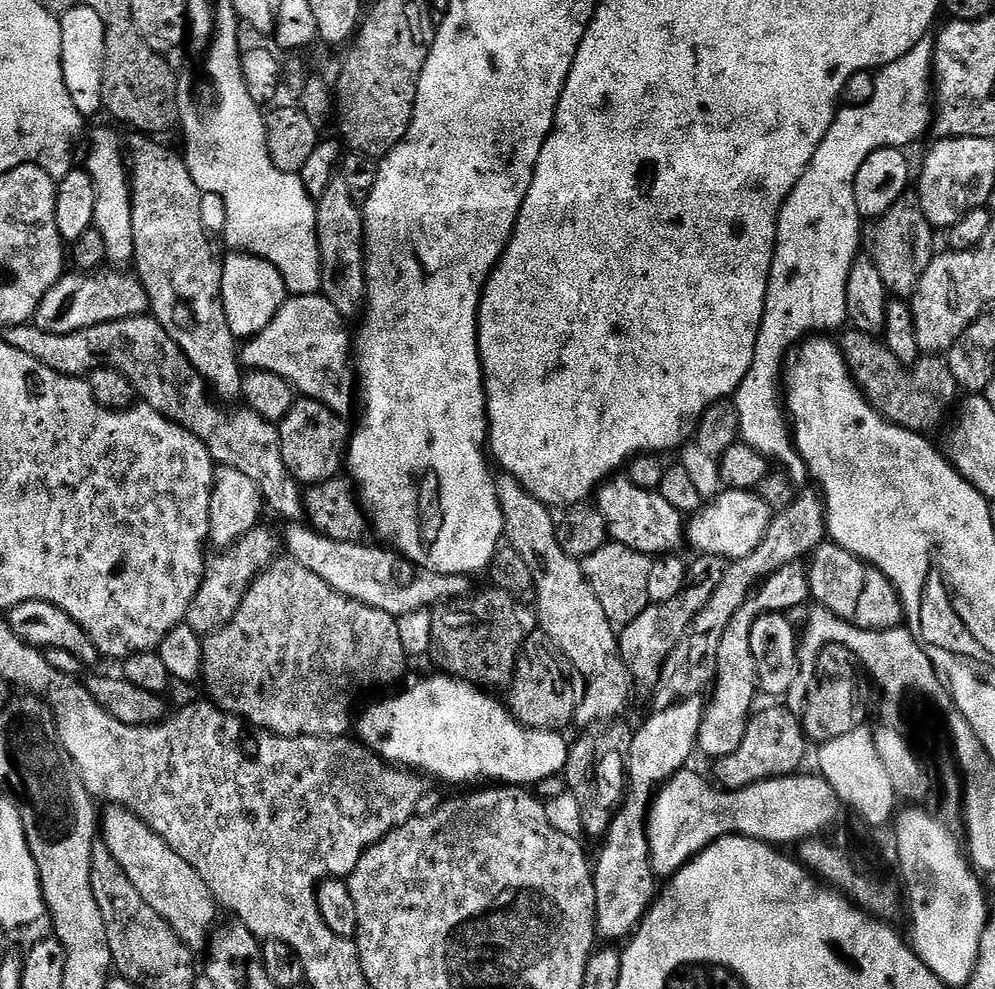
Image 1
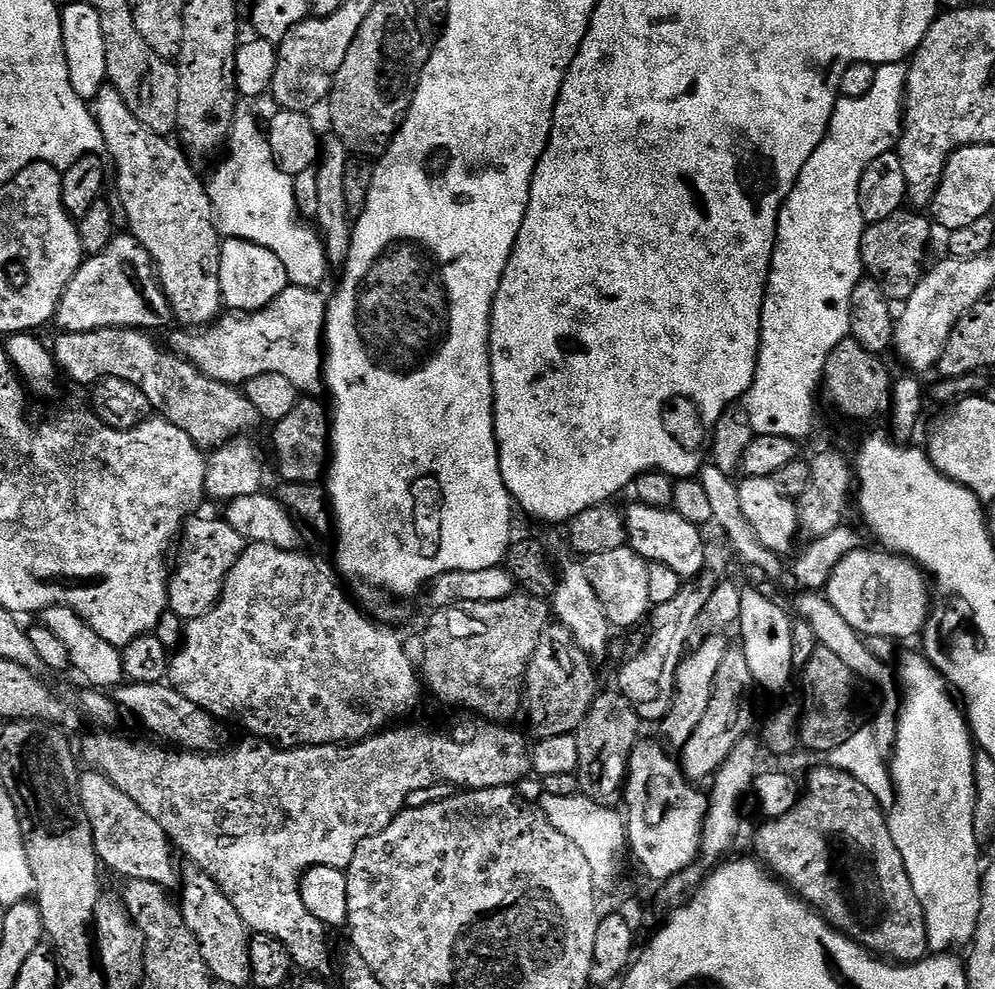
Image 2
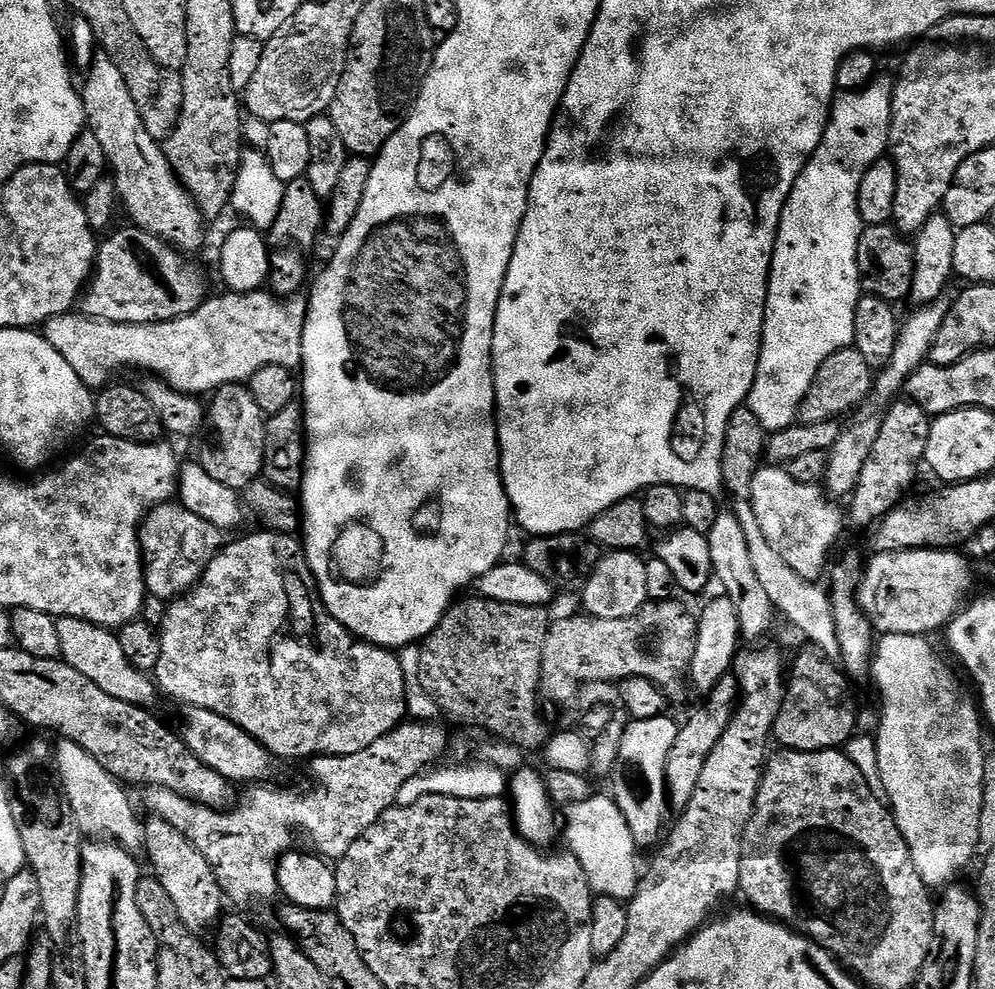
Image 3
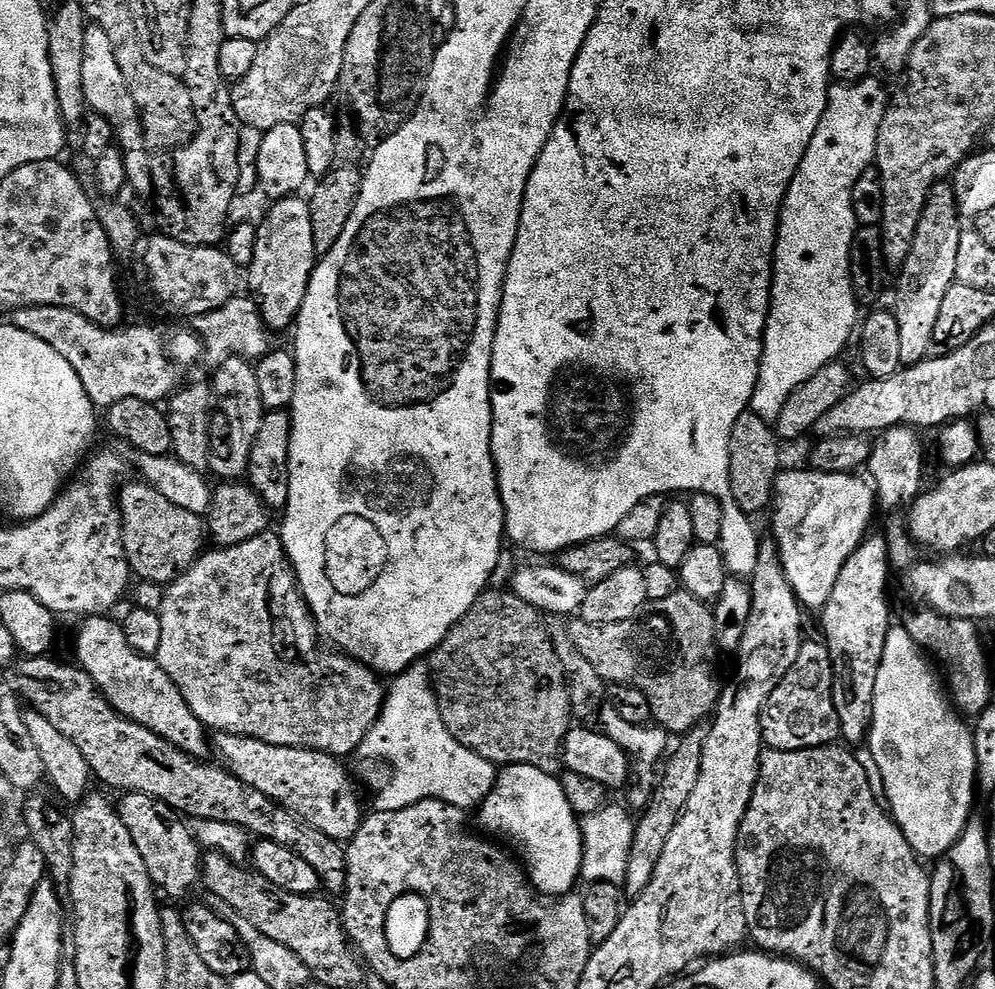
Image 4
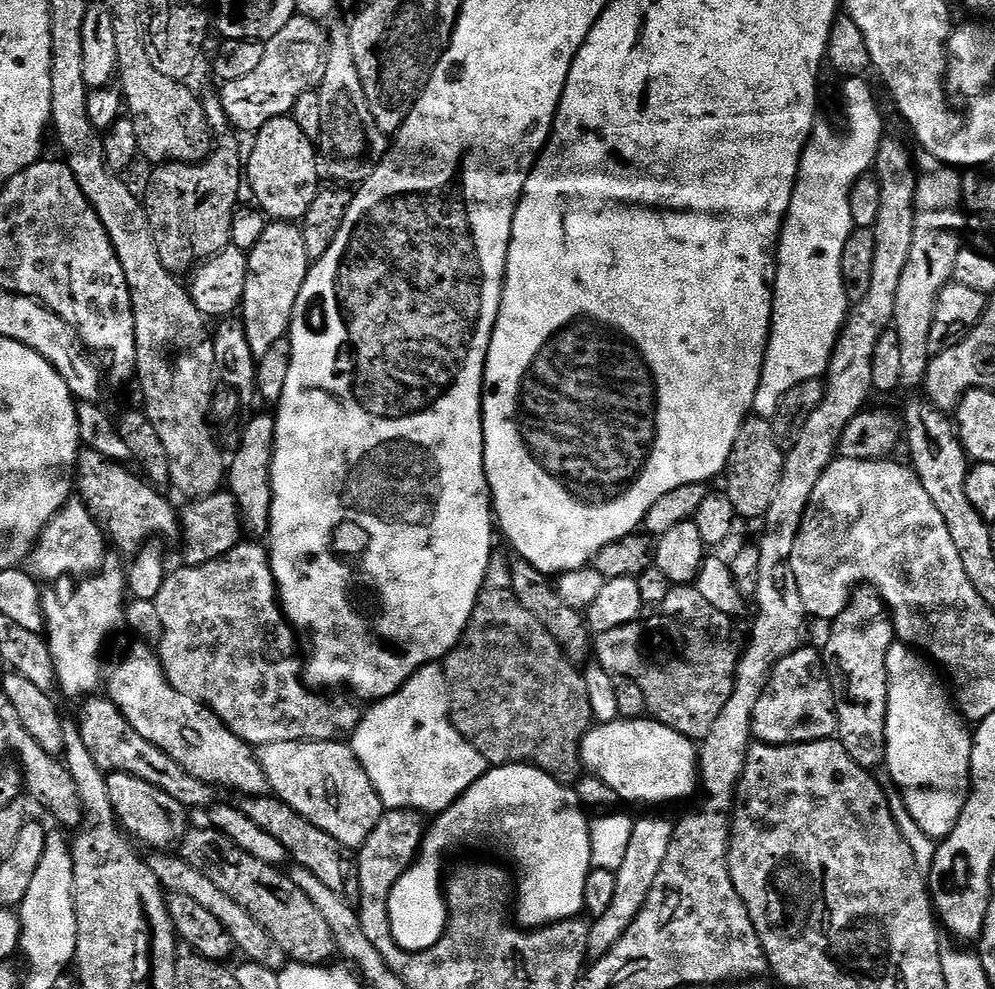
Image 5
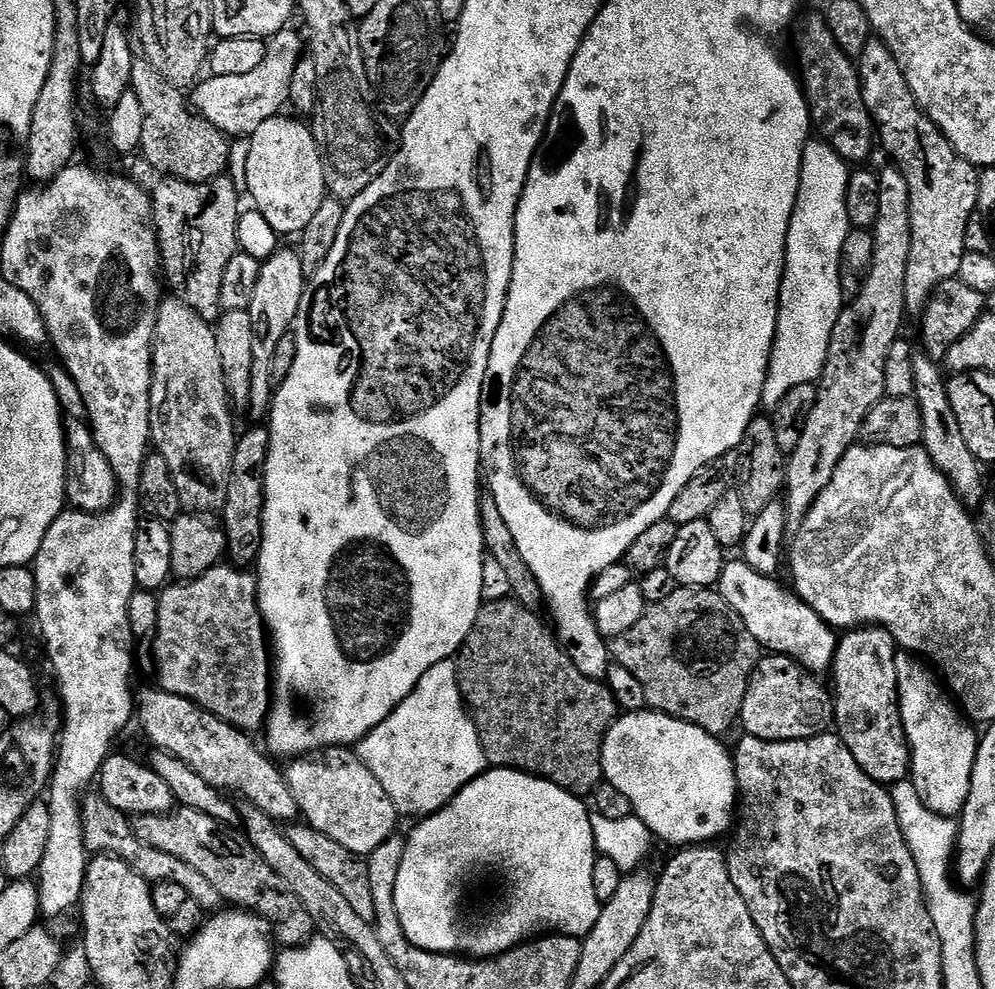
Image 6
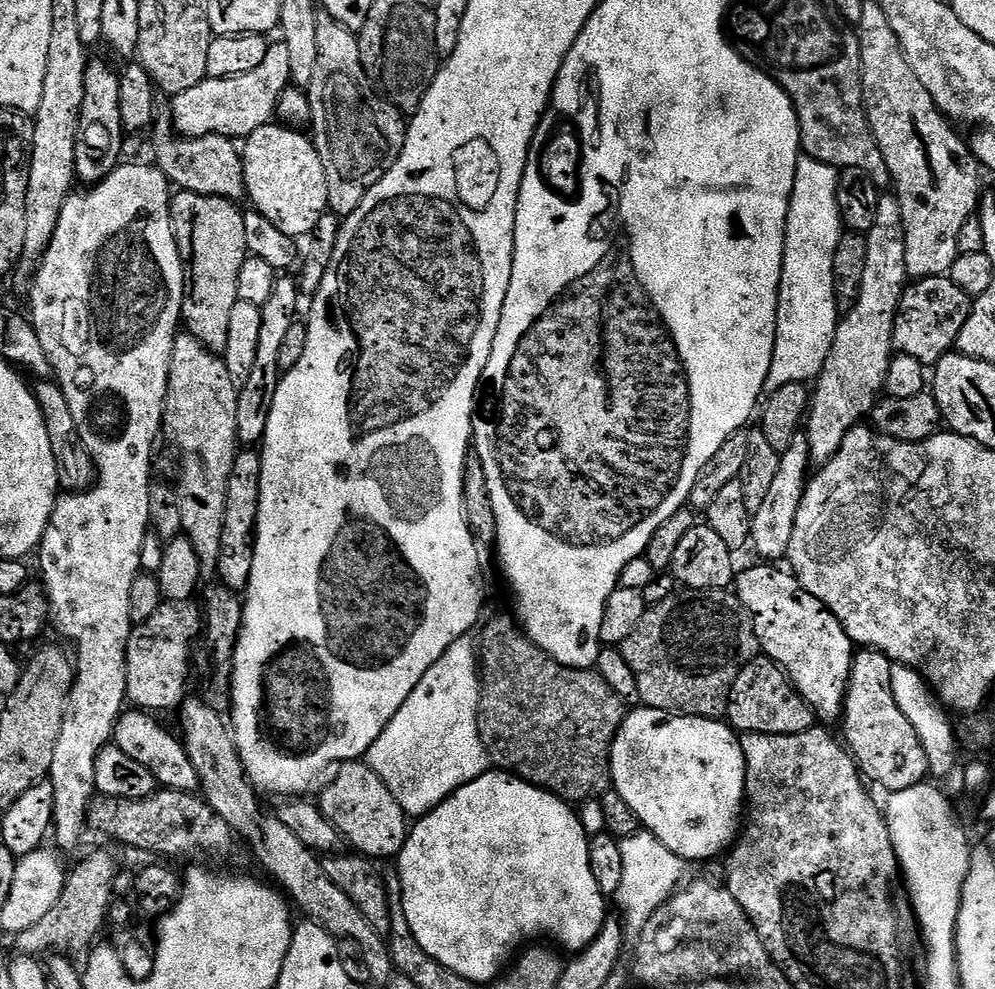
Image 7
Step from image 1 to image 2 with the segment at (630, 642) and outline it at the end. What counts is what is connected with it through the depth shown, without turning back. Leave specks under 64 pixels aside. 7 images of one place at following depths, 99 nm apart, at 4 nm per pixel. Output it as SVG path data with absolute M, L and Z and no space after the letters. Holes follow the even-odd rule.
M705 570L699 576L687 581L671 602L662 602L653 607L650 613L653 632L649 634L644 649L634 653L621 666L620 673L616 676L615 687L619 695L624 696L626 702L630 702L630 706L636 711L637 721L659 722L666 718L666 714L670 714L670 706L674 706L676 693L676 671L689 647L688 628L690 632L690 626L695 625L702 606L710 602L710 594L714 594L717 583L718 576L715 576L711 570Z

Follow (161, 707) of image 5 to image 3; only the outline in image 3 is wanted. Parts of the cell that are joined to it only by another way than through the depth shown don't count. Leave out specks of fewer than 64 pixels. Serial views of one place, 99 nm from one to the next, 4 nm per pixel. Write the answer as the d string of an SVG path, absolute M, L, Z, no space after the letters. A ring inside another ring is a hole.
M61 616L56 620L58 636L61 639L61 657L65 664L74 666L78 674L90 678L94 686L106 690L110 698L137 704L140 708L151 709L158 697L158 685L147 672L140 672L126 658L119 635L113 629L100 628L82 618Z

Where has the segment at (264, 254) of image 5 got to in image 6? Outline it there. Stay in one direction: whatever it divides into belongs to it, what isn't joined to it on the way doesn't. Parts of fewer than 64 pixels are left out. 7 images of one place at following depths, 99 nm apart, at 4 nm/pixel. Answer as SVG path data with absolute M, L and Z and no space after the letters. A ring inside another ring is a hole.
M281 247L271 258L260 265L258 283L254 286L254 294L250 298L247 312L250 314L250 323L254 325L253 362L250 371L250 392L246 397L248 412L253 421L260 420L272 411L272 397L274 385L272 371L274 370L274 349L282 338L290 335L290 329L295 325L298 306L302 306L302 294L306 277L302 270L299 251Z

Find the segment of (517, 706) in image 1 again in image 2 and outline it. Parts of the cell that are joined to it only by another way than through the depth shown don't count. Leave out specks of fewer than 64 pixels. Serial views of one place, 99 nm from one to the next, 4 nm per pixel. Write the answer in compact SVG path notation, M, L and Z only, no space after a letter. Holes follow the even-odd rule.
M559 622L549 623L530 658L530 666L524 675L523 707L526 709L526 716L528 712L528 724L533 732L531 735L533 737L536 735L537 741L571 736L578 730L582 718L586 718L586 714L592 709L592 701L598 692L598 688L595 688L596 672L592 669L592 664L594 664L593 657L586 655L577 646L570 630L563 628Z

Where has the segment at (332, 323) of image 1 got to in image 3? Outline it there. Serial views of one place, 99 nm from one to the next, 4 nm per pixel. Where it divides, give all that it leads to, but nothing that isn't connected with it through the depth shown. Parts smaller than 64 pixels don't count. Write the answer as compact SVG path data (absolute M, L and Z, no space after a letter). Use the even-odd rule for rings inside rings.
M259 290L255 292L233 292L225 291L225 296L209 295L202 306L198 306L196 312L186 314L182 318L174 318L166 322L150 322L149 324L115 324L109 320L95 320L93 316L85 316L77 314L75 311L64 312L60 316L50 318L42 325L42 335L46 338L46 342L50 342L50 346L54 346L54 350L58 350L58 354L62 354L62 358L66 358L66 362L70 362L70 366L74 366L74 374L78 374L78 378L82 378L82 382L88 388L93 390L103 389L105 386L113 383L115 372L120 372L123 368L141 368L142 371L148 372L153 377L159 378L164 383L169 384L174 390L184 392L188 396L197 398L203 397L203 392L212 394L220 387L227 384L244 384L254 374L258 374L258 370L262 370L262 366L286 366L287 368L296 370L304 363L304 327L306 326L306 318L308 317L308 301L303 295L297 294L287 298L277 298L271 291Z

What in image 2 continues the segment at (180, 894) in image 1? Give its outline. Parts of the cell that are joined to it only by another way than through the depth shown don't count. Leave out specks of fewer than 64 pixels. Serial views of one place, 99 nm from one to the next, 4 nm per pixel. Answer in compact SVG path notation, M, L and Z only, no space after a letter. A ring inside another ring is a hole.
M95 770L80 772L80 805L86 810L90 830L96 847L96 857L101 865L112 872L117 872L124 880L154 882L166 890L172 890L178 884L178 868L172 857L174 845L168 839L166 830L138 806L114 782Z

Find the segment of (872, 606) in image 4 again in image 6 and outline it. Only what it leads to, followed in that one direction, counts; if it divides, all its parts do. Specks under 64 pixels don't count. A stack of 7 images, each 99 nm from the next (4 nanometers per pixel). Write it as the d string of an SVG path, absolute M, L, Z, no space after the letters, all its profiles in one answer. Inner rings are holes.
M857 626L851 630L845 631L839 637L836 645L836 653L832 659L830 676L836 679L836 688L834 687L834 724L838 729L838 735L843 740L844 745L850 750L850 754L854 754L854 762L858 762L858 766L862 766L862 770L866 770L866 774L870 774L870 778L874 778L878 783L885 786L891 786L900 780L907 780L910 776L910 765L912 762L912 753L908 750L908 735L904 733L902 726L902 718L900 717L900 693L896 691L896 658L898 655L898 645L893 636L888 633L888 629L879 626Z

